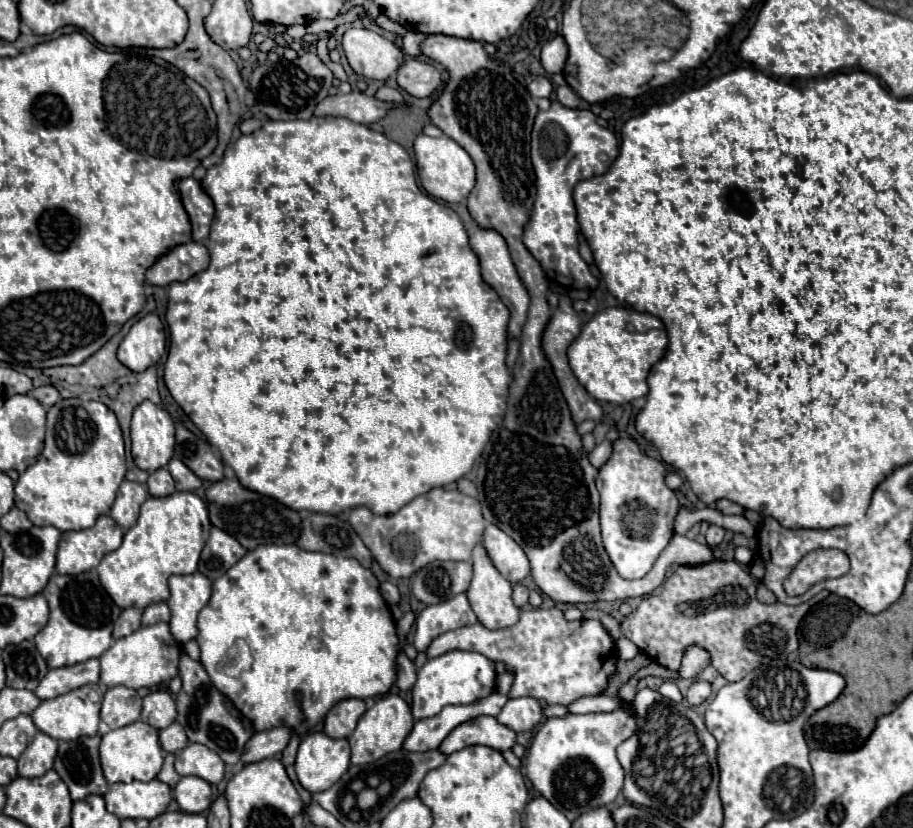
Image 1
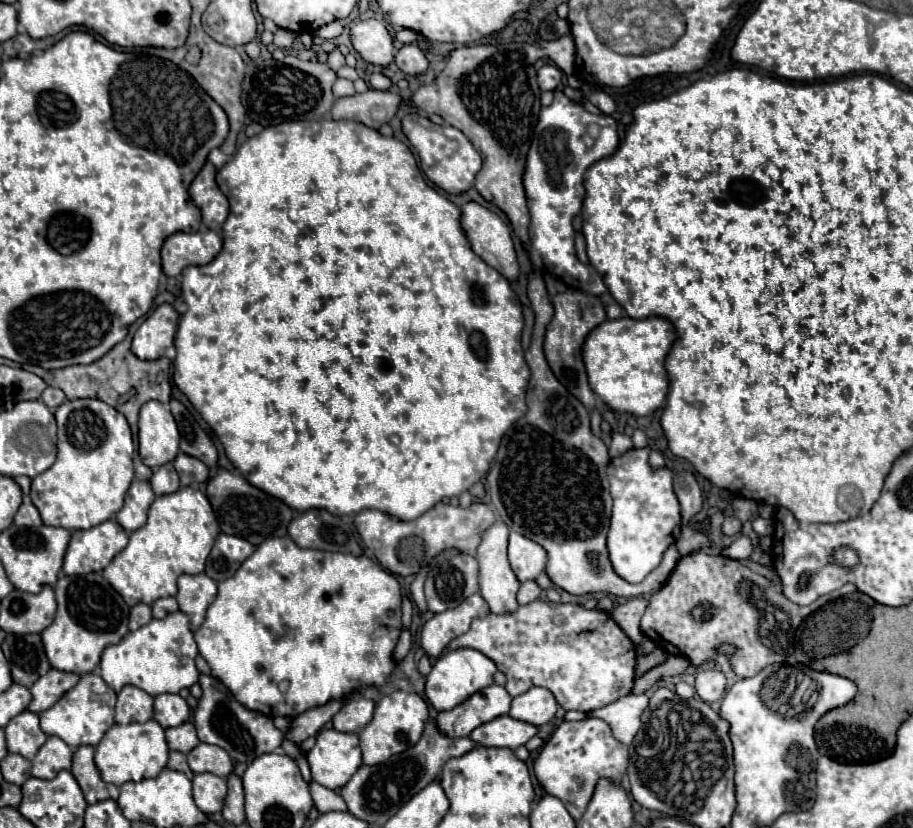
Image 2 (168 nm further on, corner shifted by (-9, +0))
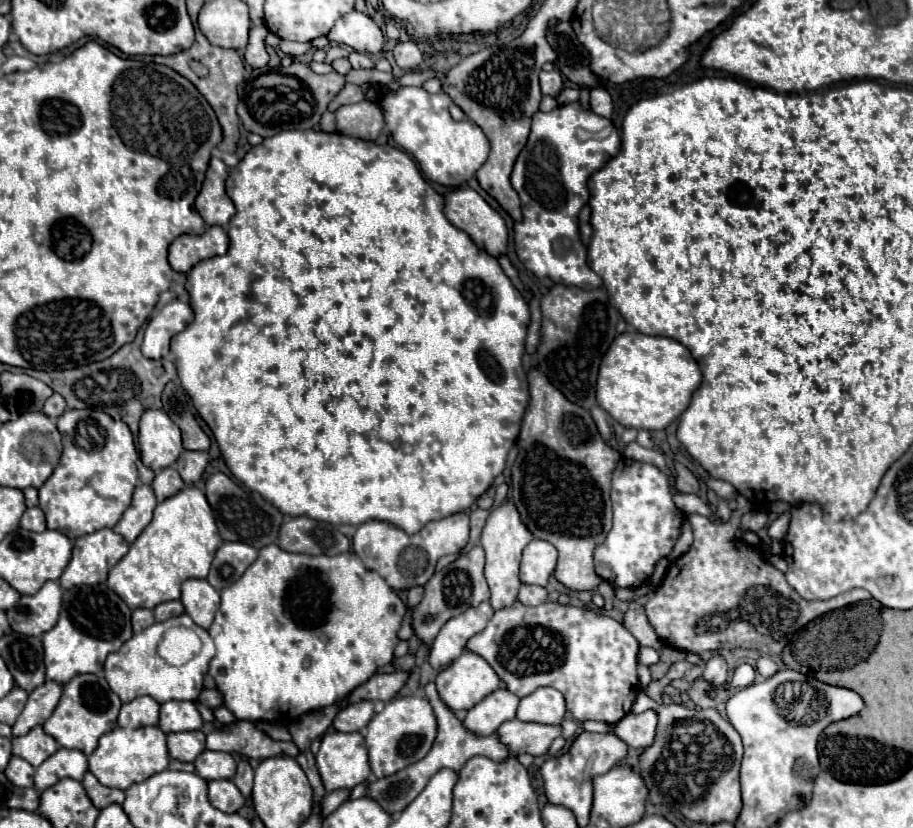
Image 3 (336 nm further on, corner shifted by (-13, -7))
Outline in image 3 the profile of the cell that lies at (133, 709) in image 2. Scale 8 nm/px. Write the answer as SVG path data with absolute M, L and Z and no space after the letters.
M139 696L121 706L121 714L117 722L125 730L153 726L159 722L159 704L151 696Z

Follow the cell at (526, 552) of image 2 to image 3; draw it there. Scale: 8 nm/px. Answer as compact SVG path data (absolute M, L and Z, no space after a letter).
M531 540L521 558L521 582L547 586L547 580L557 564L557 550L545 540Z

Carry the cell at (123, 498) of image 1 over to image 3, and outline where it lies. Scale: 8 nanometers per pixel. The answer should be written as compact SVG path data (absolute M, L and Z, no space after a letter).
M139 484L133 492L131 506L125 510L123 518L117 522L117 526L113 530L119 532L129 544L135 542L135 538L151 522L155 506L157 506L157 498L153 494L153 488L145 486L145 484Z

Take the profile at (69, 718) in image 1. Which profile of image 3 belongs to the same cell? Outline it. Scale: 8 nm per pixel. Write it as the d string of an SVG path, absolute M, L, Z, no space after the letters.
M87 674L87 676L75 676L71 684L63 686L63 696L59 700L59 706L51 714L51 718L43 724L43 730L53 736L59 746L63 748L75 748L83 754L91 754L97 748L97 742L103 734L117 728L117 714L121 708L119 696L111 692L107 680L103 676Z

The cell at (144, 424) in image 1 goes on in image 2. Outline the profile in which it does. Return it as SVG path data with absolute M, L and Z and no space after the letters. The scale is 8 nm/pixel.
M149 401L139 411L139 457L147 467L161 467L179 453L179 429L171 411Z

